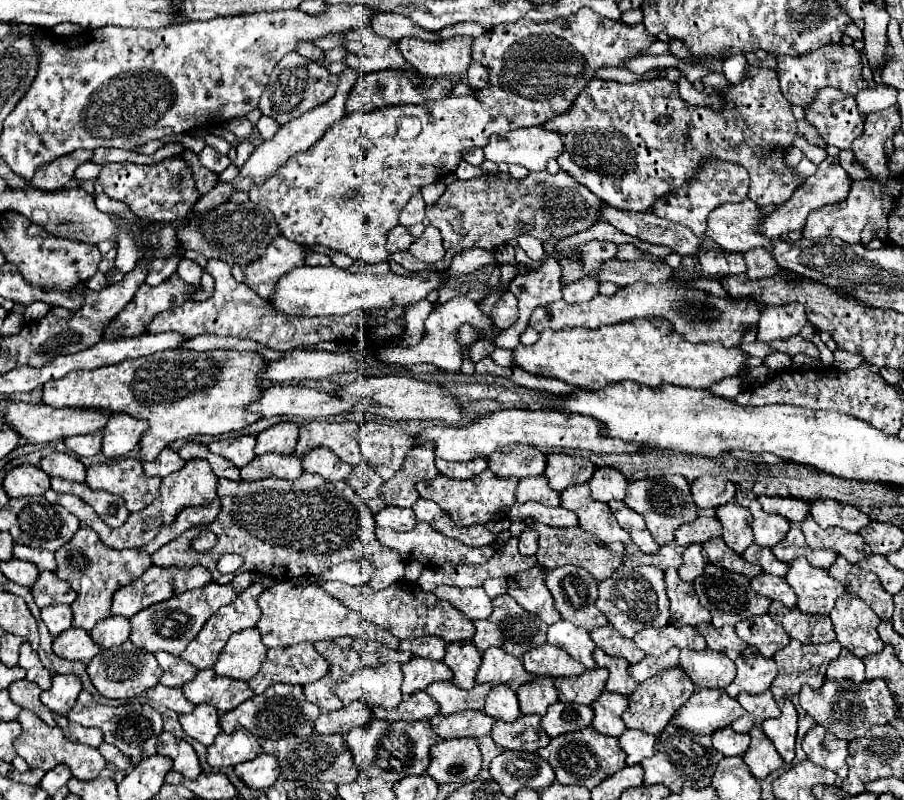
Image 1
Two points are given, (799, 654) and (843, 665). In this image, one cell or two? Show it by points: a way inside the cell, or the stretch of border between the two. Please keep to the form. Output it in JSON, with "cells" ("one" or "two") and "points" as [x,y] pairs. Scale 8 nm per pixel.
{"cells":"two","points":[[826,678],[826,672],[829,663],[832,663],[839,656],[839,653],[841,652],[842,648]]}

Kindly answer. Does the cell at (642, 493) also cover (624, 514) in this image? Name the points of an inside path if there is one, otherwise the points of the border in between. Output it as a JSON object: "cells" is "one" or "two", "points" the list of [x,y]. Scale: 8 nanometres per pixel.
{"cells":"two","points":[[623,500],[631,509],[643,515],[647,529],[653,534],[655,541],[660,546]]}

